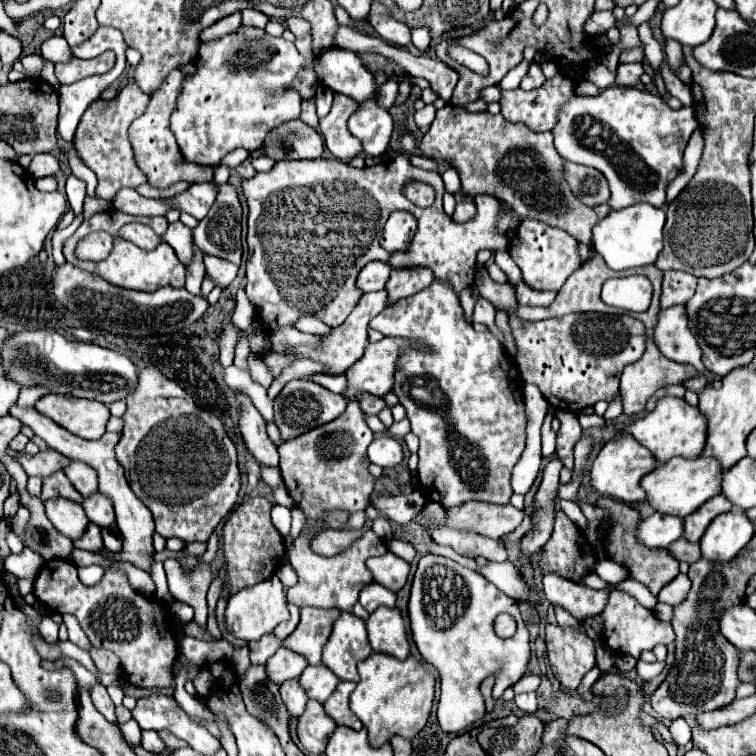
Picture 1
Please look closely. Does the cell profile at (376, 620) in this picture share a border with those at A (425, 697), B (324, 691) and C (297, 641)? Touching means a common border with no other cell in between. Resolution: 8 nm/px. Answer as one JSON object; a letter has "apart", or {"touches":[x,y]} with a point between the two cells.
{"A":{"touches":[391,655]},"B":"apart","C":"apart"}

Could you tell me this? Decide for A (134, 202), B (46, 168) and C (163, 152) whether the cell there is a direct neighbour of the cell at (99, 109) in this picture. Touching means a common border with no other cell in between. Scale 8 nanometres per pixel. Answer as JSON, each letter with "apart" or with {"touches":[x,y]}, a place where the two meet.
{"A":{"touches":[121,189]},"B":"apart","C":{"touches":[131,144]}}

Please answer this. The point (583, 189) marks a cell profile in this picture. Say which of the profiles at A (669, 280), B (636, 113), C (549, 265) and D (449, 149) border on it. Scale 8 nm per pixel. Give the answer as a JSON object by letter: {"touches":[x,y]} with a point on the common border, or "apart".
{"A":"apart","B":{"touches":[596,170]},"C":"apart","D":{"touches":[573,190]}}

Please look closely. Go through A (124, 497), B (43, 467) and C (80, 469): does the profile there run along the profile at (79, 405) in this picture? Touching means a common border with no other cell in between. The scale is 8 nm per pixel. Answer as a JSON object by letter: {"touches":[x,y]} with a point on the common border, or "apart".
{"A":{"touches":[66,428]},"B":"apart","C":"apart"}

